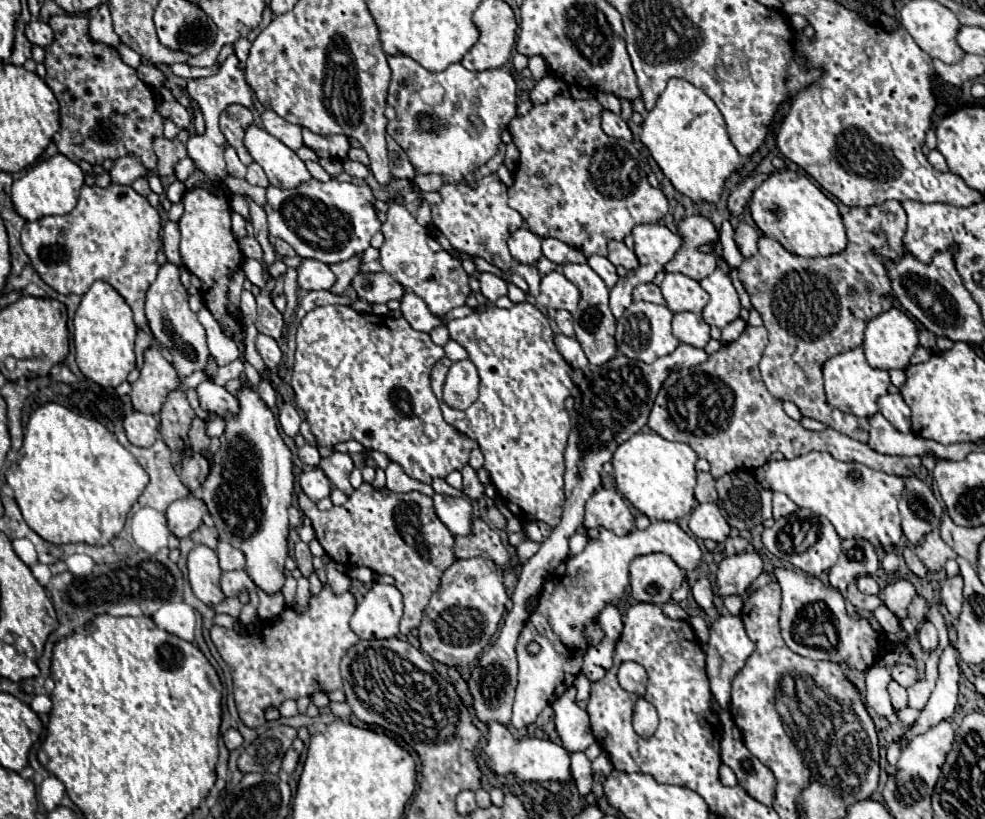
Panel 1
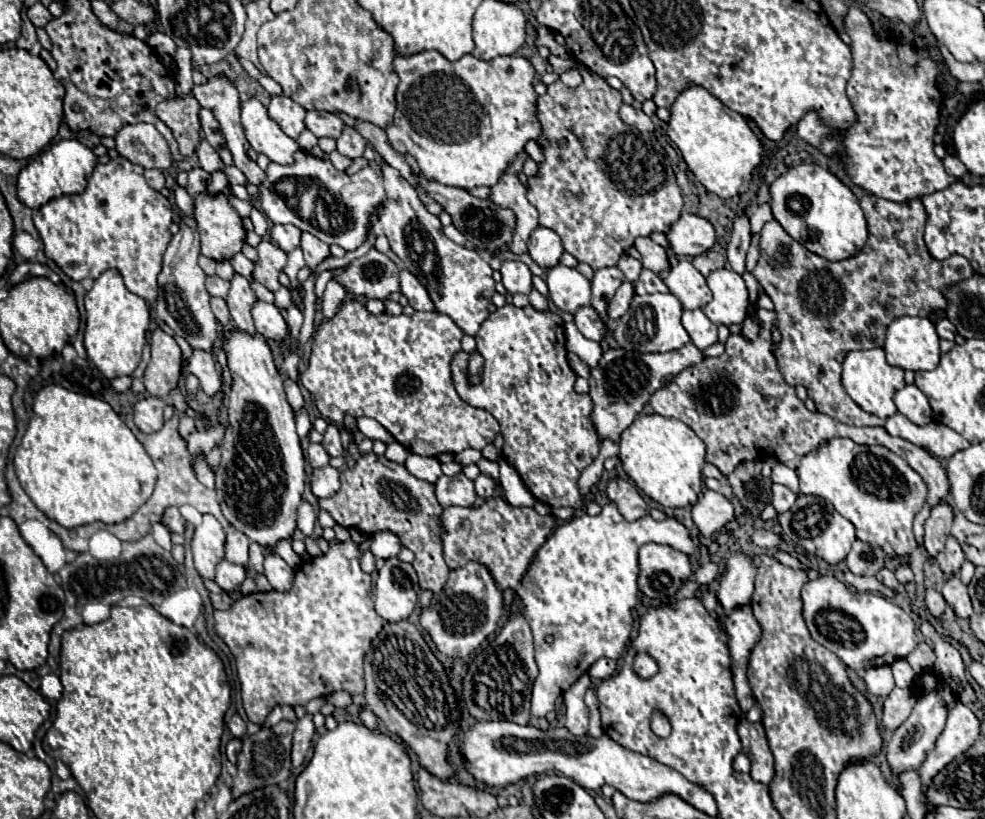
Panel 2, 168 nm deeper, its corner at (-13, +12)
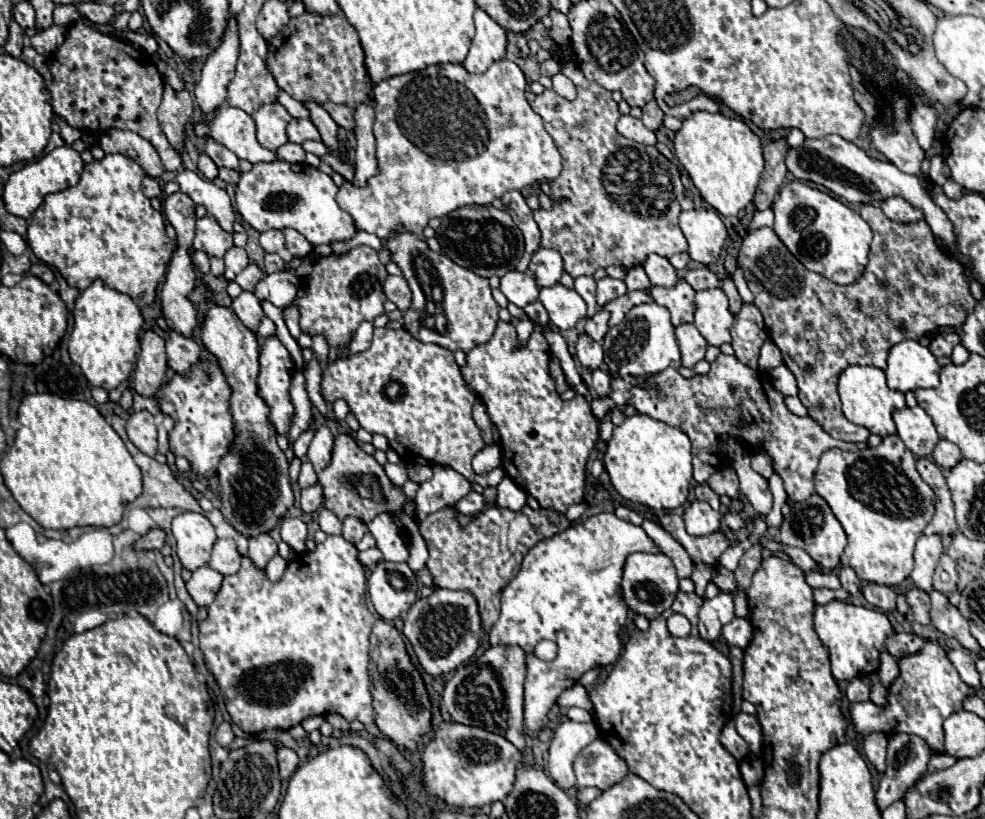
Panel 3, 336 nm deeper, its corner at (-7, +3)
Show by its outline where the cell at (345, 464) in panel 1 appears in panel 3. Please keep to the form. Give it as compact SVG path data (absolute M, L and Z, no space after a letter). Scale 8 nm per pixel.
M326 426L316 428L308 454L306 454L308 462L314 466L316 472L322 472L324 466L328 466L330 456L332 456L332 442L334 442L334 436L330 434L330 430Z

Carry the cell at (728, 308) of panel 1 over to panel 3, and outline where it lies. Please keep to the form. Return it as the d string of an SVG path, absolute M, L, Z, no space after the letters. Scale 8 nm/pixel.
M722 288L700 290L694 296L694 326L706 338L710 346L722 346L732 342L730 328L734 316L728 310L728 298Z

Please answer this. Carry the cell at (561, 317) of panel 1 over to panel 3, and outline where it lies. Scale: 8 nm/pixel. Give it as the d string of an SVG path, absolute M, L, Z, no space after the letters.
M582 334L578 338L576 350L578 350L578 360L580 360L582 366L596 370L602 364L602 354L600 354L602 346L598 342L592 342L592 338L588 338L588 336Z

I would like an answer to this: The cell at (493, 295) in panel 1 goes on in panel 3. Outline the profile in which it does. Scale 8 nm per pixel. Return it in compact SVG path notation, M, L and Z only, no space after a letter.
M516 270L514 272L508 272L500 280L500 290L518 308L524 308L530 302L536 302L538 300L538 292L540 292L536 280L530 274L516 272Z

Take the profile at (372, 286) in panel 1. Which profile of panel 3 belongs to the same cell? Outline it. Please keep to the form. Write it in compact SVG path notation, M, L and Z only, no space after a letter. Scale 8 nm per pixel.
M356 246L356 248L348 250L346 254L330 254L326 258L318 258L310 276L302 278L302 288L306 288L306 296L292 300L300 312L300 330L306 332L308 336L318 336L318 334L324 336L328 346L332 346L332 348L348 346L360 322L364 322L364 320L372 322L376 316L384 314L386 296L384 296L382 284L384 284L386 276L388 276L388 272L386 272L384 264L378 260L376 250L370 246Z

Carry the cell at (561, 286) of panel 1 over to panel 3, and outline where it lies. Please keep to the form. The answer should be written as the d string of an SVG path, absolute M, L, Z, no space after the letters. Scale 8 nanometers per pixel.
M562 284L550 286L550 288L540 288L540 298L542 306L546 308L550 322L558 326L560 330L574 328L578 320L586 316L586 302L578 296L578 292L564 288Z

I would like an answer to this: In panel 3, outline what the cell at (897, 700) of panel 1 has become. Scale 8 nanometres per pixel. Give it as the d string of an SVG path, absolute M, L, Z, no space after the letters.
M880 652L878 674L886 688L888 688L888 682L892 682L892 678L896 678L896 658L890 652Z

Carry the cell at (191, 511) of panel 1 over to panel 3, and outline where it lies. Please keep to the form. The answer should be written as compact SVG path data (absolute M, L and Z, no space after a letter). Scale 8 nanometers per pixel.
M152 528L148 534L140 536L134 542L134 550L160 550L164 546L166 534L160 528Z

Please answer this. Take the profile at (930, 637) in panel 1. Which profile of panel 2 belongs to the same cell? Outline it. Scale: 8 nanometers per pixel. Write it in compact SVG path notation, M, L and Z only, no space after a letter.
M926 589L926 609L928 609L928 613L932 617L940 619L944 615L944 611L946 611L946 601L944 601L942 593L938 593L934 589Z

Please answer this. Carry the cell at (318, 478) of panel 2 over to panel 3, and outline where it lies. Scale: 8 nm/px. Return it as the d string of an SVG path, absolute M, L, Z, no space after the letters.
M320 484L304 488L302 490L302 498L300 498L302 512L306 512L306 514L318 512L322 508L322 498L324 498L324 494L322 494L322 486Z

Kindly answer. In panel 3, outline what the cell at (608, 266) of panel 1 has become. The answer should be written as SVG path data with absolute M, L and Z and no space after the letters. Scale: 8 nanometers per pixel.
M642 266L632 268L632 270L626 274L624 282L626 282L628 290L650 290L650 288L652 288L652 282L650 282L650 278L646 276L646 272L644 272Z

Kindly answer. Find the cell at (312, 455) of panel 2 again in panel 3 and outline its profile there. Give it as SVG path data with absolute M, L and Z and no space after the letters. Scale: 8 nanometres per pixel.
M304 462L302 468L300 468L300 476L298 476L298 484L300 484L300 488L314 486L316 482L318 482L318 478L316 478L316 472L312 470L312 464L310 464L310 462Z

